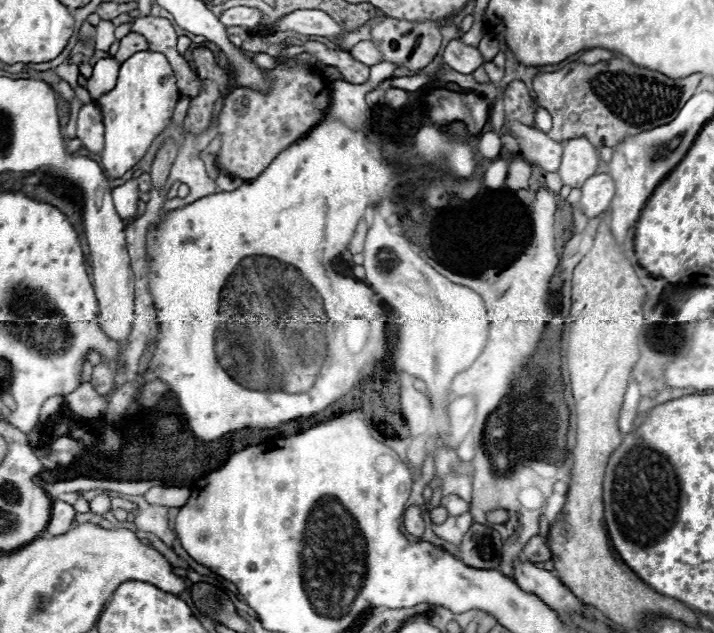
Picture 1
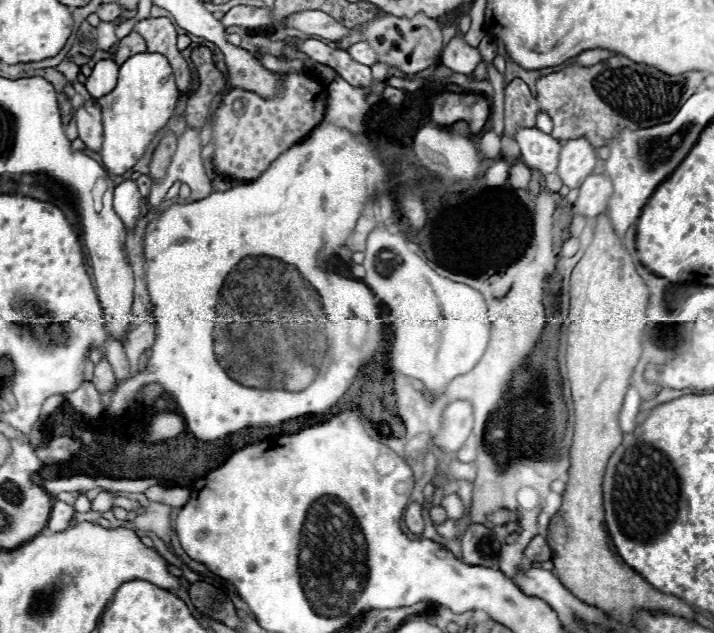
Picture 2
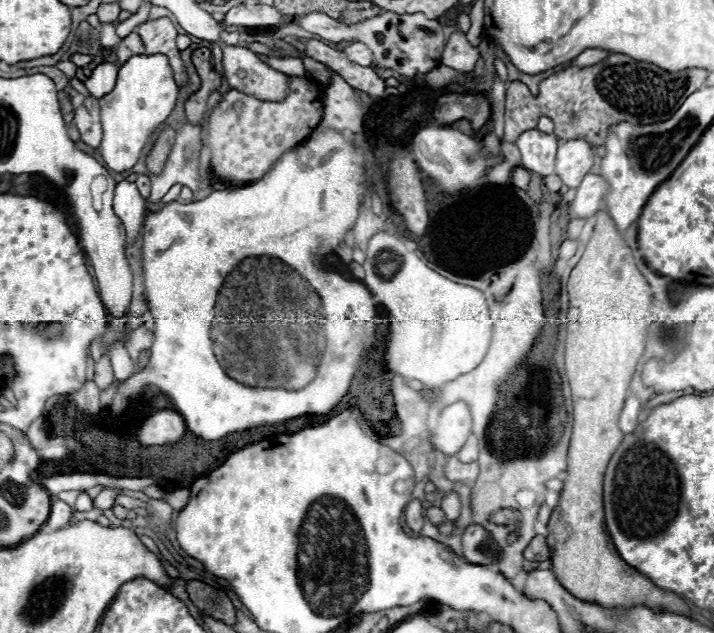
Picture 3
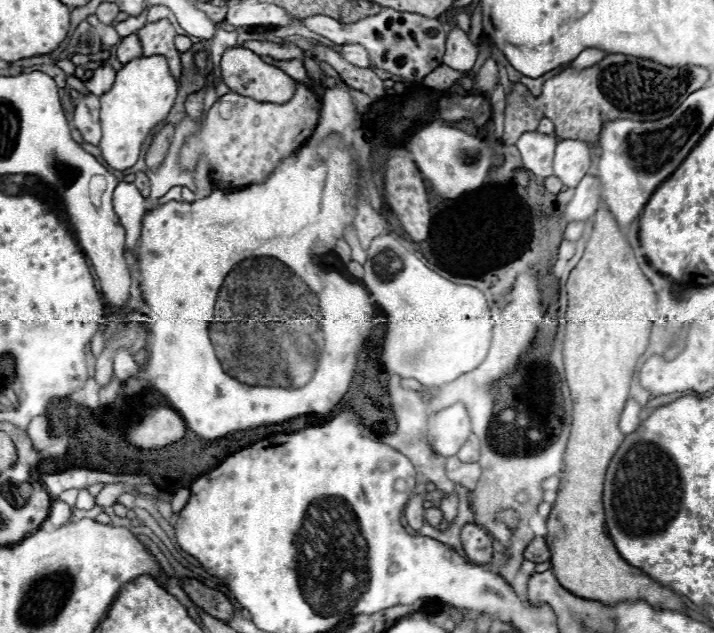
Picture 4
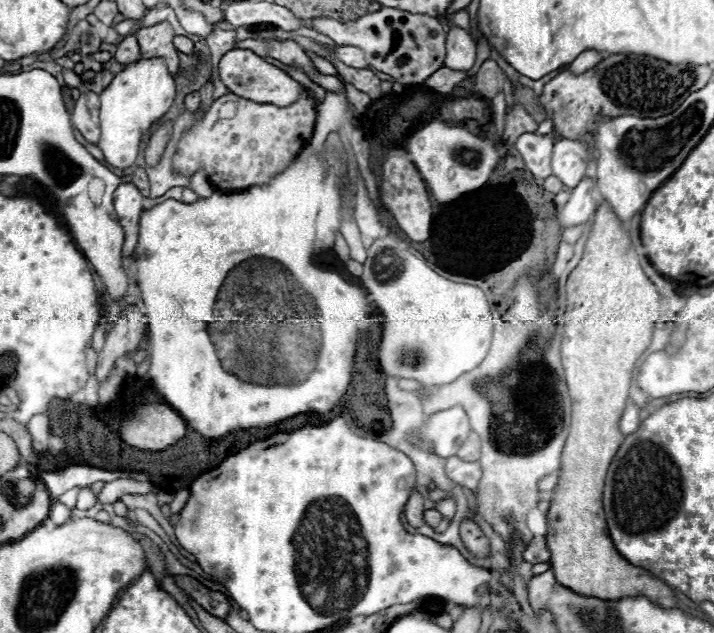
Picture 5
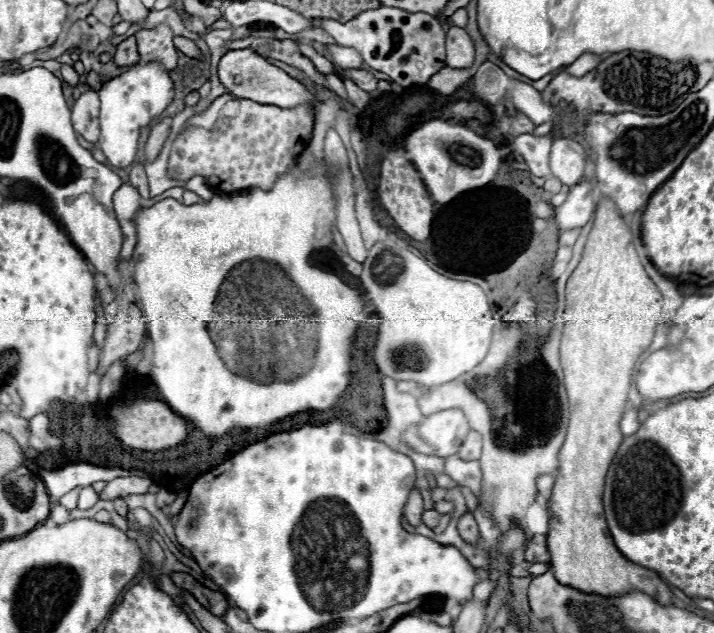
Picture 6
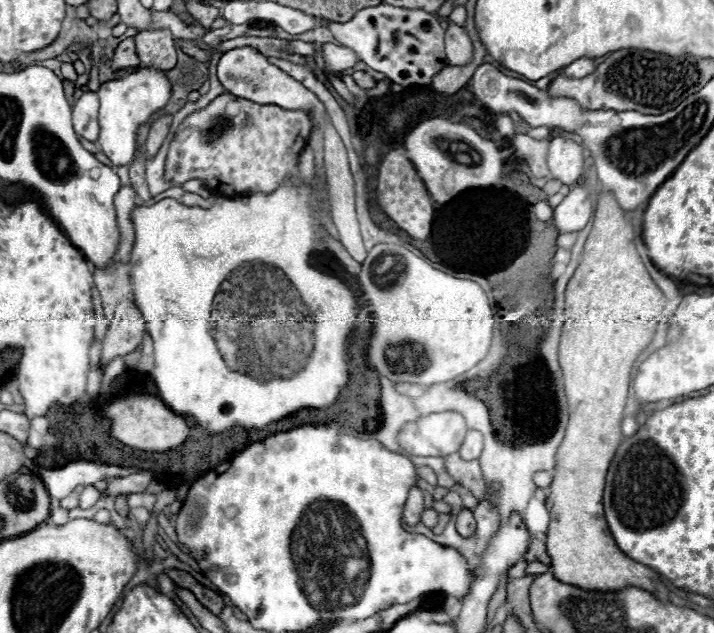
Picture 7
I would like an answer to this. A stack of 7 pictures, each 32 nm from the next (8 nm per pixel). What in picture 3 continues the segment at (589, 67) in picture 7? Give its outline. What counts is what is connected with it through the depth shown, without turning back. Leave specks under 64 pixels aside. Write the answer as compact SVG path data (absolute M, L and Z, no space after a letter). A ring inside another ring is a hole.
M590 48L590 50L584 50L572 64L578 66L578 68L586 68L586 66L592 66L592 64L598 64L600 60L604 60L610 52L606 50L598 50L598 48Z

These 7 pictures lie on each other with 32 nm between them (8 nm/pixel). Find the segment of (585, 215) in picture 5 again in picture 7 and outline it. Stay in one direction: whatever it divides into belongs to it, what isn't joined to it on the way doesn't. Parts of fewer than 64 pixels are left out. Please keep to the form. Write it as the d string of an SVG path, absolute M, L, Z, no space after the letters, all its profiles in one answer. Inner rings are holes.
M576 186L570 194L554 208L552 222L560 234L578 232L586 226L592 216L592 200L588 198L588 190L584 186Z

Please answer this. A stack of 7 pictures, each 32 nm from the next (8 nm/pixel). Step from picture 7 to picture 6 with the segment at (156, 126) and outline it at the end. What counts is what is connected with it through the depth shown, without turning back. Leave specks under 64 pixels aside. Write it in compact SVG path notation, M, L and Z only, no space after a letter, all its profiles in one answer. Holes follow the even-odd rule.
M162 118L160 122L156 122L152 126L148 142L146 142L146 160L148 162L152 162L160 154L160 148L170 134L170 124L172 124L172 118Z

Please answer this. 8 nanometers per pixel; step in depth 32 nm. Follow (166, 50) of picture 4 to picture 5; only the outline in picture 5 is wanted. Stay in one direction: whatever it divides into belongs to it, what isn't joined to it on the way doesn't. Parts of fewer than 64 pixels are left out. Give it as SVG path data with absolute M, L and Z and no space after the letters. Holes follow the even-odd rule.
M168 22L138 30L136 38L138 38L140 52L142 52L144 60L162 58L172 74L178 72L178 50L172 44L174 30L172 30L172 26Z

